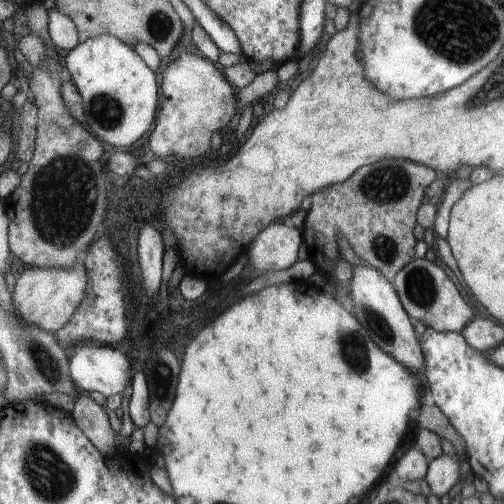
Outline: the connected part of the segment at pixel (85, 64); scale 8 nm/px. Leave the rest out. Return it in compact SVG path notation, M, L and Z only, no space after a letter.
M103 34L78 43L63 54L62 62L65 75L82 95L86 127L101 142L124 148L150 130L158 108L158 82L134 48L115 36Z

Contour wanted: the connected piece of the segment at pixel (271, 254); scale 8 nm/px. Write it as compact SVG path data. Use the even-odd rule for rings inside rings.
M270 223L255 236L247 249L249 261L258 270L281 271L298 260L302 230L288 223Z

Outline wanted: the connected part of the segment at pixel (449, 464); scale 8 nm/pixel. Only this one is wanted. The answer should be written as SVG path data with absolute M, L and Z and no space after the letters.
M442 453L438 458L429 461L426 482L430 485L433 494L439 498L448 493L460 478L460 458L455 455Z

